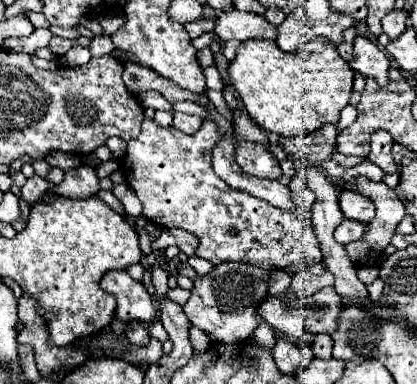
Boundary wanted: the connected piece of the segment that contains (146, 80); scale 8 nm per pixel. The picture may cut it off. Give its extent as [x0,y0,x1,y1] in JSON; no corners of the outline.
[123,64,209,104]

